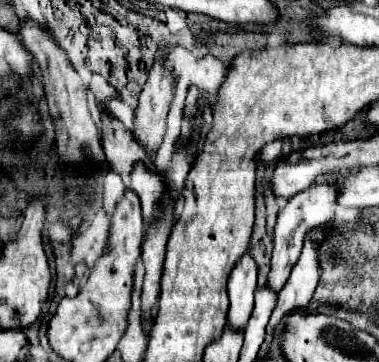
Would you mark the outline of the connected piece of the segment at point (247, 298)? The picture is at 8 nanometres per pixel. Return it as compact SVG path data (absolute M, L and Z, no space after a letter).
M244 254L234 266L228 280L230 296L228 322L230 326L234 326L234 330L246 328L246 322L250 320L254 308L254 290L256 290L256 264L248 254Z

